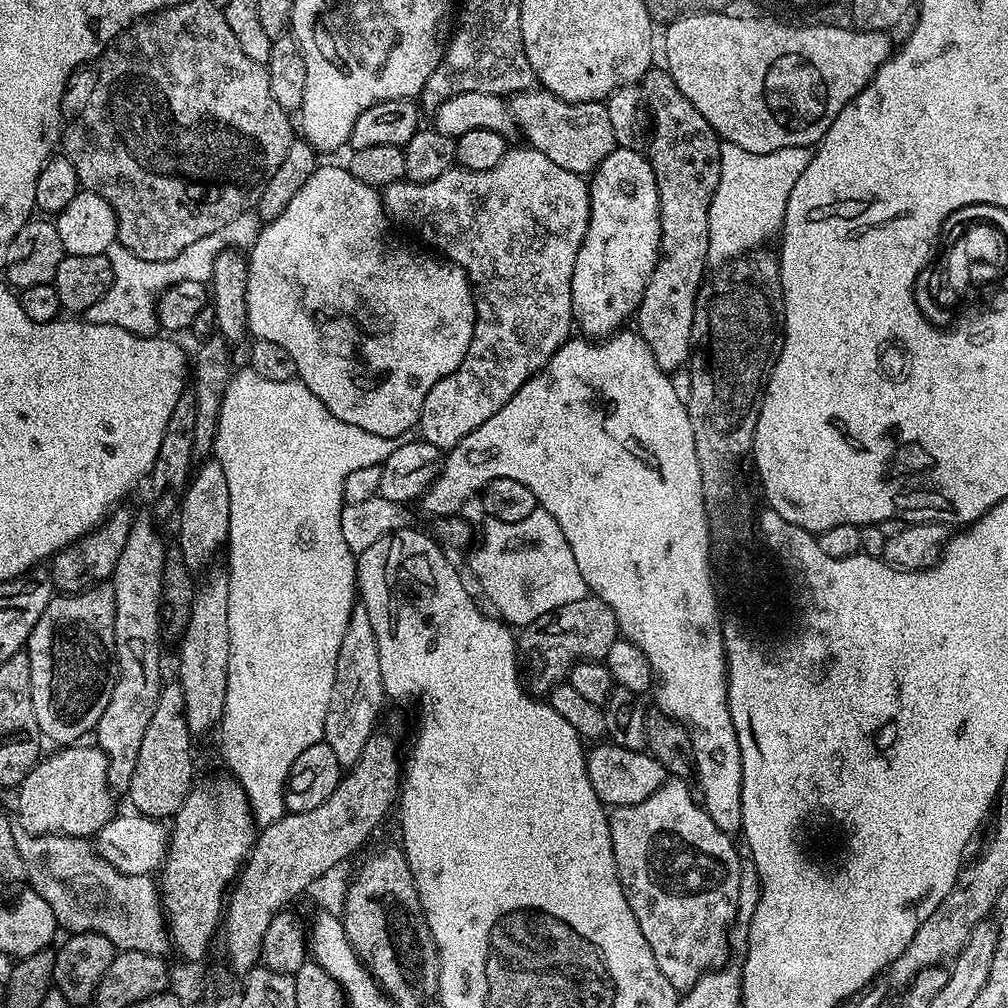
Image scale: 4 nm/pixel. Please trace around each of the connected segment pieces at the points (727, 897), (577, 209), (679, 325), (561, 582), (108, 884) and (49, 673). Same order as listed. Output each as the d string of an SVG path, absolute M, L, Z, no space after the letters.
M679 778L665 779L664 784L658 786L658 790L654 790L654 794L650 794L650 798L646 798L644 802L638 802L634 806L611 809L608 825L610 826L616 875L626 894L626 902L630 902L630 910L634 910L634 918L638 918L638 927L642 929L642 935L645 936L646 942L650 942L650 951L654 953L654 962L658 962L658 970L662 970L662 974L666 974L666 982L670 982L670 986L674 986L676 992L681 994L689 992L694 986L694 982L698 982L698 978L702 978L708 972L715 972L729 963L728 931L731 930L732 923L735 922L736 916L738 917L740 912L738 882L740 881L742 863L742 857L736 853L736 848L732 845L733 837L716 825L714 818L710 818L710 814L703 806L694 802L688 789L688 781Z
M513 147L502 158L502 162L498 162L498 166L493 166L491 170L466 170L459 166L453 166L450 170L446 170L446 174L434 178L434 182L415 184L403 179L398 181L397 184L388 185L382 192L384 210L389 217L397 225L405 224L410 231L417 232L425 240L423 243L431 246L437 253L443 254L456 264L460 264L464 273L468 276L468 281L472 284L472 295L476 297L476 325L463 362L449 376L439 380L430 390L430 394L426 394L426 402L422 402L420 423L418 425L419 435L426 442L430 442L435 448L441 450L454 447L458 442L462 442L462 438L466 438L466 434L470 434L470 430L478 430L478 426L482 426L482 422L486 422L486 418L494 418L494 414L498 414L498 410L502 410L502 406L506 406L506 402L510 402L510 398L514 398L514 394L518 394L520 387L534 373L542 370L542 366L546 366L546 362L550 362L550 358L570 339L574 332L572 318L574 258L578 258L578 250L586 238L586 230L590 222L589 181L579 172L562 170L562 166L550 162L550 158L546 158L546 154L539 152L537 148L523 147Z
M667 67L649 68L642 87L650 113L646 155L654 170L660 207L660 257L656 259L654 274L650 274L646 282L634 321L658 366L672 374L683 369L692 355L696 299L700 285L706 280L704 271L710 268L710 204L719 182L722 141L710 122L706 122L706 118L694 110L694 102L690 102L690 98L678 90Z
M538 506L530 518L522 518L522 522L517 524L491 518L485 521L484 533L481 536L479 533L478 543L467 553L468 568L480 583L485 598L500 611L499 619L503 623L523 630L530 622L534 622L534 618L542 618L542 614L550 614L550 610L558 610L558 606L566 606L566 602L578 602L578 598L589 595L582 570L578 570L578 562L574 562L574 550L570 550L566 534L562 534L558 522L554 522L546 509Z
M20 834L16 837L16 845L22 854L22 862L26 862L27 883L30 885L31 891L46 898L46 902L50 902L50 910L54 910L54 918L61 929L69 928L67 931L72 934L97 932L110 938L114 947L125 952L164 956L169 951L170 937L164 906L160 903L157 881L151 875L135 876L119 872L110 862L104 860L97 849L83 836Z
M111 583L96 584L84 592L56 594L42 610L42 618L28 635L26 651L30 658L30 690L34 702L34 718L38 718L40 735L45 741L53 740L56 746L72 746L95 729L106 702L110 702L116 681L114 661L114 590Z

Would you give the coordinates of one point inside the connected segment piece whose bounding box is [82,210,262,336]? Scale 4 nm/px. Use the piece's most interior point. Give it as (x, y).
(131, 302)

